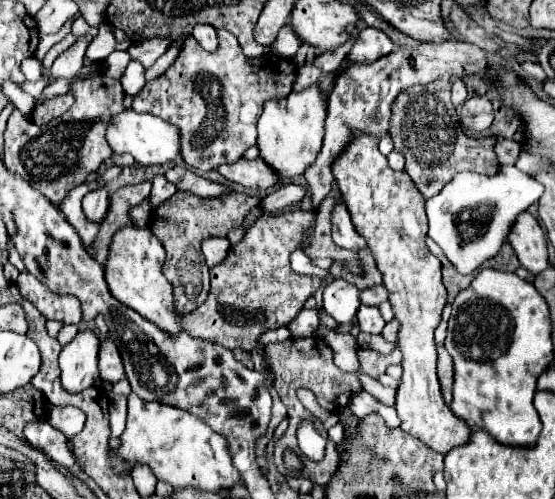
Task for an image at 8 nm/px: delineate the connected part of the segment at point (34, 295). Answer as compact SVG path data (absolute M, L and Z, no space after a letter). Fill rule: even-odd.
M24 272L18 276L16 286L20 290L20 294L32 302L46 318L50 320L60 320L64 324L78 324L82 320L81 303L72 295L58 295L50 290L46 290L46 286L42 286L42 282L38 282L32 274Z

